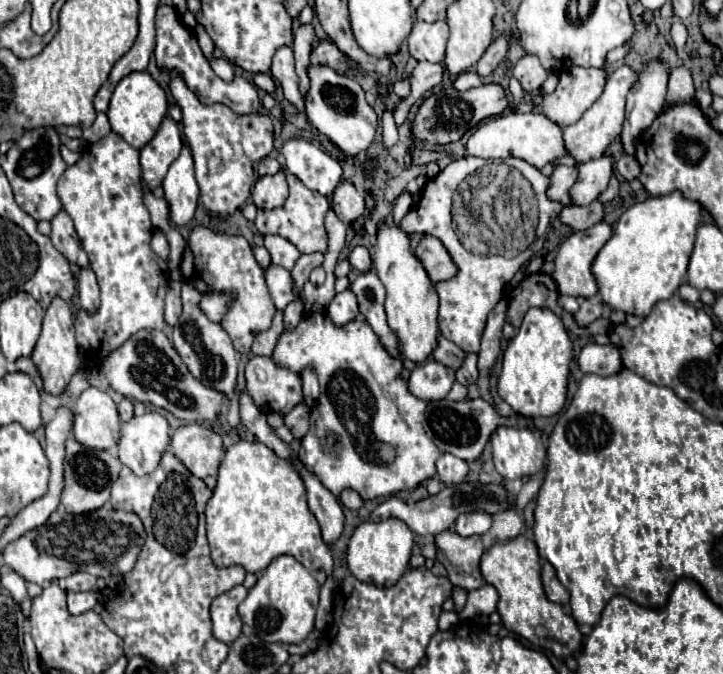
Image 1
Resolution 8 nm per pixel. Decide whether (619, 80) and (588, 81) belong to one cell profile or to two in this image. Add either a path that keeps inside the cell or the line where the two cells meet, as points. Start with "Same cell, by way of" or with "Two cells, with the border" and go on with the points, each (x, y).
Two cells, with the border (563, 128), (579, 121), (580, 117), (594, 105), (598, 97), (604, 92), (609, 73)

